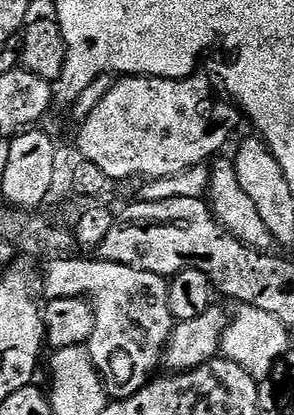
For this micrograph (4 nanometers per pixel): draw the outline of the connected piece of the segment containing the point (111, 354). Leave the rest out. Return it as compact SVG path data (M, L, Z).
M60 258L50 264L51 272L47 280L42 280L41 293L46 300L60 300L62 297L77 297L86 299L94 309L93 335L87 344L94 365L102 377L103 387L113 399L127 399L133 393L145 387L158 372L171 336L175 320L169 309L168 280L159 274L147 270L133 269L131 266L119 265L117 262L105 262L104 259L67 259Z

